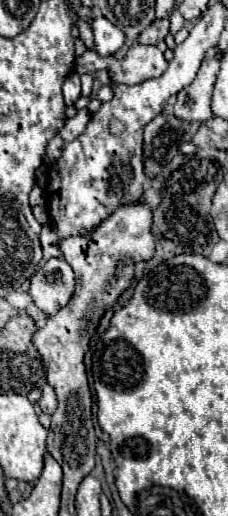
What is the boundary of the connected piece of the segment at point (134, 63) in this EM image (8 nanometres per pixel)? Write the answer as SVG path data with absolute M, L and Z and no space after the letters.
M134 43L122 59L110 55L100 58L97 64L99 69L110 71L112 83L124 83L124 85L136 85L160 77L168 67L162 51L158 51L154 45L140 45L140 43Z

